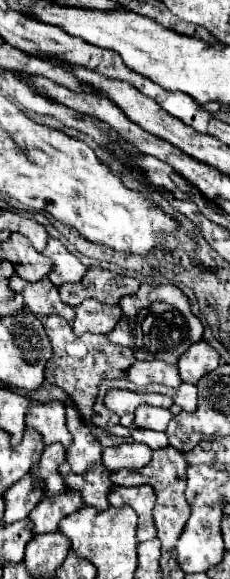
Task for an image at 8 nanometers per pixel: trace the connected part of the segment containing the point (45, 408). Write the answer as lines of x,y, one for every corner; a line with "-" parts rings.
30,400
28,412
26,412
26,426
36,428
44,444
54,444
60,442
64,448
70,446
72,438
66,428
66,412
64,412
64,402
60,400
50,400
50,402
36,402

